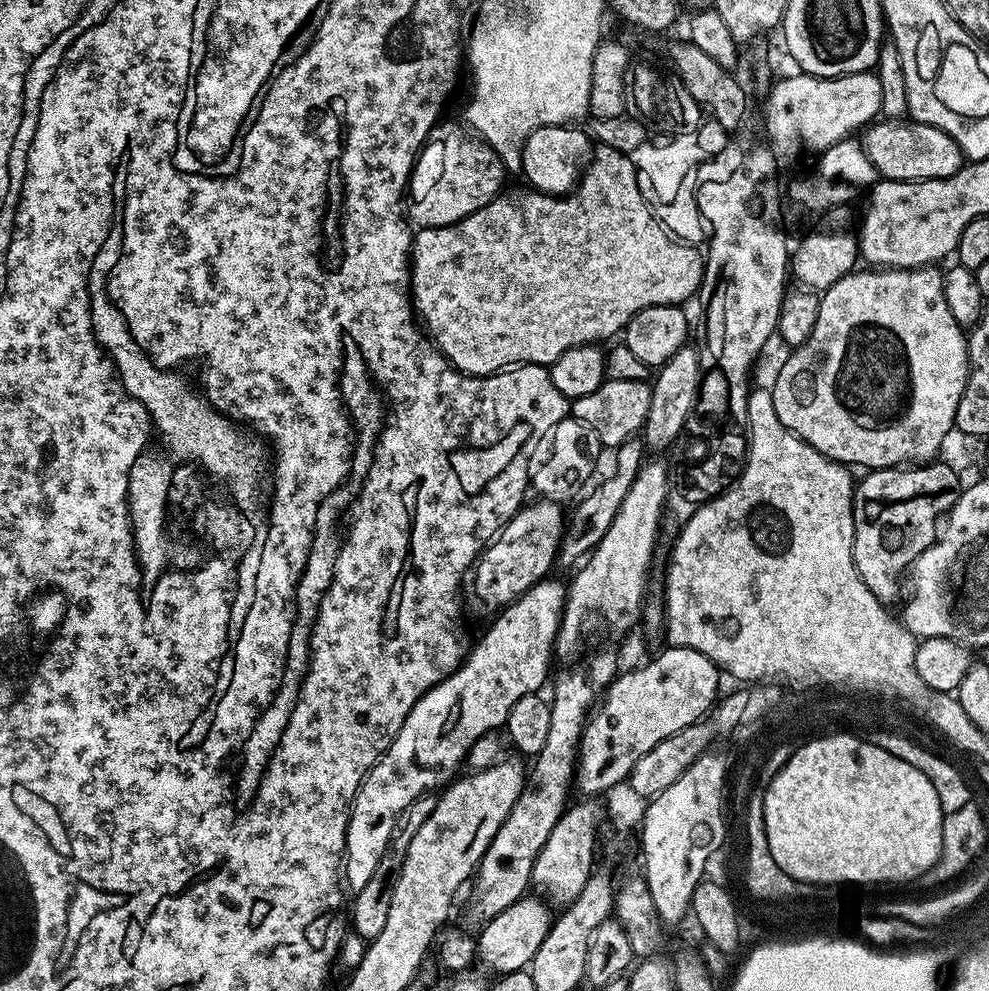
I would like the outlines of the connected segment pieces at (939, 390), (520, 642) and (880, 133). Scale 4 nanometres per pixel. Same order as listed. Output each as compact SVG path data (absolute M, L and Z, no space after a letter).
M936 266L923 268L882 268L860 272L853 270L834 282L829 288L823 289L818 306L818 318L814 328L804 344L793 347L785 358L776 381L770 384L774 398L774 414L778 414L778 422L789 428L798 438L802 438L814 450L829 456L845 466L861 464L861 469L898 468L915 466L935 461L940 455L942 438L954 427L958 402L966 390L968 381L968 341L966 332L961 325L954 322L954 314L950 314L950 306L946 306L944 293L944 272Z
M552 579L539 580L513 604L507 604L505 608L499 609L497 616L500 617L485 630L484 637L477 644L471 645L468 655L460 666L445 680L438 682L426 694L422 694L418 702L414 702L394 742L390 742L390 746L376 761L376 765L364 776L360 789L352 799L352 812L348 815L346 846L342 861L342 880L343 883L344 880L348 883L349 893L359 892L373 877L383 851L387 849L396 831L396 825L402 820L404 811L410 804L424 793L431 793L445 782L451 781L457 775L456 767L460 763L462 765L465 763L472 744L486 733L496 732L507 725L510 710L514 702L518 702L518 698L526 698L541 691L539 688L543 686L544 679L548 676L548 663L553 663L554 660L554 645L560 629L560 619L564 613L566 595L565 581Z
M884 118L863 129L862 143L870 162L885 180L950 178L966 163L964 151L958 146L958 142L954 138L950 138L950 134L929 124Z

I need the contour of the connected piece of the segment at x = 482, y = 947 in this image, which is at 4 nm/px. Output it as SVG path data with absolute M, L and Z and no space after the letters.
M532 894L525 895L523 900L506 906L502 914L498 914L489 924L479 929L479 963L493 968L496 974L527 969L532 963L534 954L538 954L538 946L542 946L542 938L546 938L546 934L552 928L554 916L548 911L550 911L549 905Z

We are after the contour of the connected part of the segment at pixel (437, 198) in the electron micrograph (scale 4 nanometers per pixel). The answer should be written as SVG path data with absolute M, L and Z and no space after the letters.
M463 123L443 124L439 125L438 131L429 134L422 149L423 155L428 155L424 180L413 179L406 196L406 216L417 229L456 224L485 208L495 196L501 195L503 189L500 187L504 184L504 159Z

